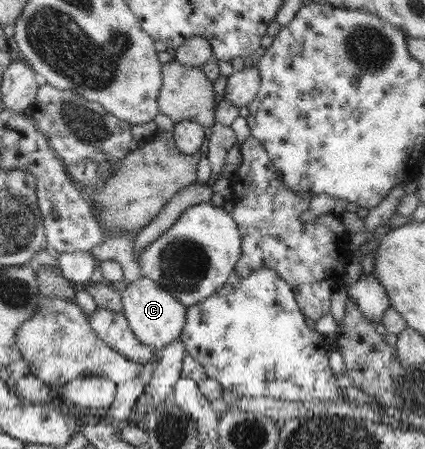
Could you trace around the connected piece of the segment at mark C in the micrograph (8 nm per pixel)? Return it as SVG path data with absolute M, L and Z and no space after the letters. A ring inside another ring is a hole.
M141 276L135 282L125 283L122 287L122 301L123 313L143 346L155 352L181 338L182 328L186 322L186 306L155 281Z

